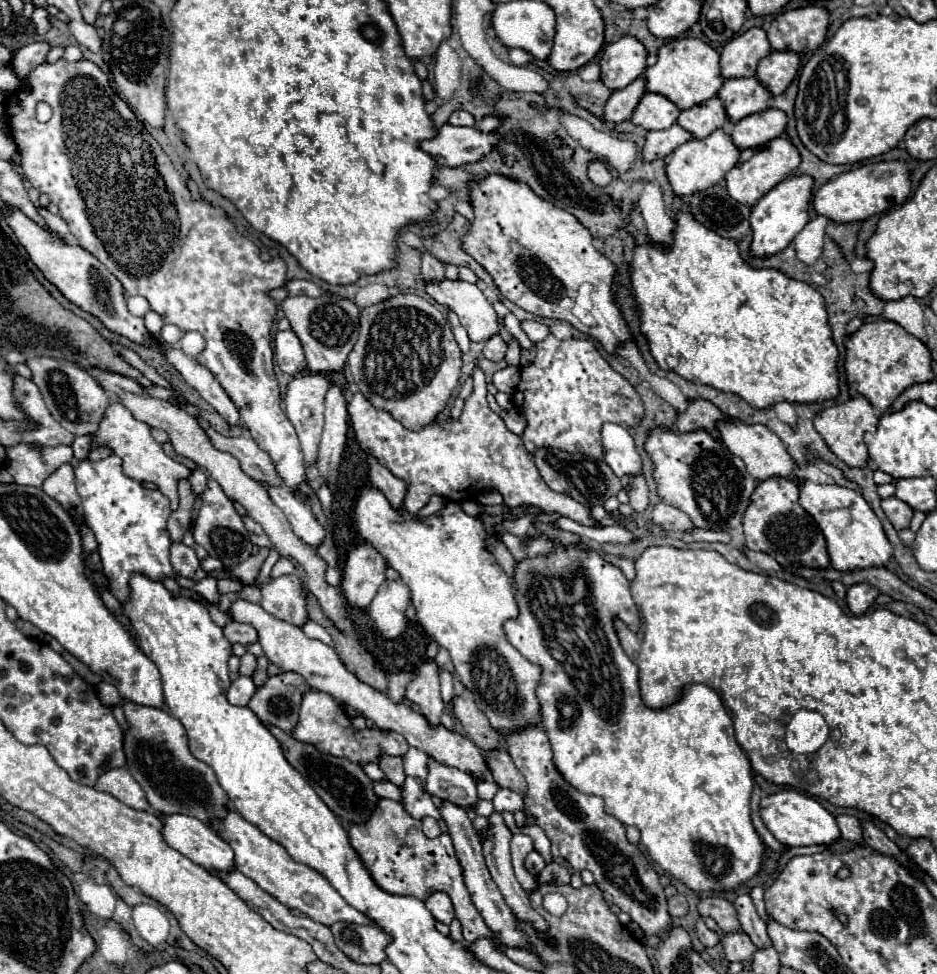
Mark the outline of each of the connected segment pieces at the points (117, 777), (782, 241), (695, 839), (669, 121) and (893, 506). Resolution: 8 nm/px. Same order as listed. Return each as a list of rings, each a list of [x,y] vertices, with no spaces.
[[[118,768],[102,774],[94,788],[112,794],[114,798],[118,798],[120,802],[124,802],[134,810],[150,810],[144,790],[138,786],[138,782],[132,778],[132,774],[126,768]]]
[[[808,174],[802,176],[792,176],[782,180],[778,186],[774,186],[766,196],[762,196],[754,206],[752,206],[752,216],[750,216],[750,226],[752,226],[752,254],[754,256],[772,256],[784,250],[794,236],[808,224],[810,220],[810,200],[812,200],[812,186],[814,178]]]
[[[554,542],[554,548],[546,554],[526,558],[516,562],[514,576],[512,576],[512,586],[516,590],[516,602],[518,602],[518,618],[506,620],[504,622],[504,634],[508,642],[522,652],[532,664],[542,668],[542,678],[536,688],[536,698],[540,702],[540,716],[542,716],[542,726],[550,738],[552,750],[554,750],[554,764],[558,766],[560,774],[578,790],[586,794],[600,796],[604,800],[604,810],[606,814],[618,818],[626,826],[636,826],[642,834],[642,844],[648,850],[650,858],[668,874],[684,882],[688,888],[698,890],[698,892],[708,892],[708,890],[732,890],[738,884],[746,882],[760,870],[762,862],[762,852],[764,852],[764,842],[756,834],[752,820],[750,820],[750,794],[752,794],[752,774],[750,774],[750,762],[744,754],[744,750],[736,744],[734,738],[734,726],[732,718],[728,716],[720,696],[706,684],[688,684],[680,690],[680,696],[676,702],[664,706],[664,708],[648,708],[642,698],[640,698],[640,688],[638,688],[638,668],[636,664],[630,662],[630,658],[624,654],[620,646],[620,638],[614,628],[614,620],[622,620],[632,632],[640,630],[640,614],[638,608],[634,606],[634,600],[630,596],[630,582],[622,574],[622,570],[602,558],[596,550],[590,546],[582,548],[578,544],[564,546],[562,542]]]
[[[646,92],[632,114],[632,122],[644,130],[664,130],[678,120],[680,108],[666,96]]]
[[[890,496],[890,498],[882,500],[882,510],[884,510],[884,514],[888,516],[888,520],[892,522],[892,526],[894,526],[896,530],[908,528],[910,518],[912,518],[912,514],[914,514],[914,510],[912,510],[906,502],[898,500],[896,496]]]

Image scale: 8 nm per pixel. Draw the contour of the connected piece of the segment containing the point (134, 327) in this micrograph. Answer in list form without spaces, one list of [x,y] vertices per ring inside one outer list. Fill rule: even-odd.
[[[4,206],[2,208],[4,218],[8,222],[8,226],[12,228],[12,232],[16,234],[18,242],[24,246],[24,250],[28,252],[30,260],[34,262],[34,266],[44,274],[44,278],[54,284],[60,294],[76,304],[78,308],[90,312],[92,316],[96,316],[108,330],[128,338],[130,342],[136,342],[140,346],[156,346],[156,348],[164,348],[166,342],[158,336],[148,332],[148,328],[144,326],[144,318],[132,316],[128,312],[126,306],[126,292],[124,286],[120,284],[120,280],[98,260],[94,258],[88,250],[84,250],[82,246],[74,246],[68,244],[58,232],[52,232],[40,224],[36,224],[34,220],[30,220],[22,210],[12,208],[12,206]]]

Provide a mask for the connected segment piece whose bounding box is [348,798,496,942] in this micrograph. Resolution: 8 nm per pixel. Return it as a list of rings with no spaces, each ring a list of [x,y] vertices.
[[[382,798],[378,802],[378,814],[374,814],[374,818],[366,822],[366,826],[348,826],[348,836],[350,844],[354,846],[354,850],[370,870],[374,882],[382,890],[398,896],[414,896],[418,900],[426,900],[434,890],[446,892],[454,902],[456,918],[462,924],[462,934],[466,942],[476,942],[478,938],[496,938],[496,934],[478,914],[470,892],[466,890],[462,866],[448,834],[440,834],[434,840],[426,838],[420,820],[406,814],[400,802]]]

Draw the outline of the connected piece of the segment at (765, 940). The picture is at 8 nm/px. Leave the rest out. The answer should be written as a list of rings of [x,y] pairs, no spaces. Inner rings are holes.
[[[740,894],[732,904],[736,908],[738,922],[740,922],[742,930],[750,936],[754,946],[768,946],[770,938],[766,934],[766,922],[756,914],[756,908],[754,908],[750,896],[748,894]]]

